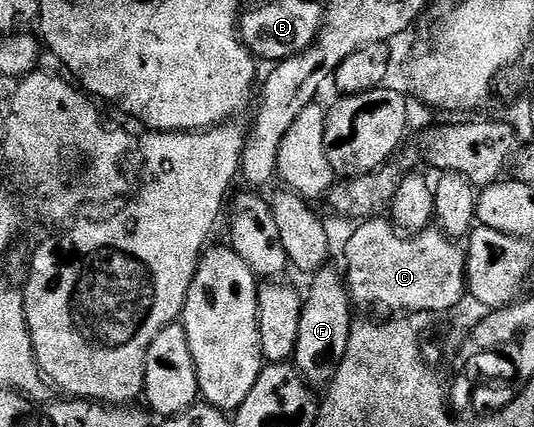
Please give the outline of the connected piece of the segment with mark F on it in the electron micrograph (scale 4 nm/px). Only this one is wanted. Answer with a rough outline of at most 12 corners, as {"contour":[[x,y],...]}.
{"contour":[[309,279],[293,365],[312,388],[336,376],[352,325],[346,279]]}

